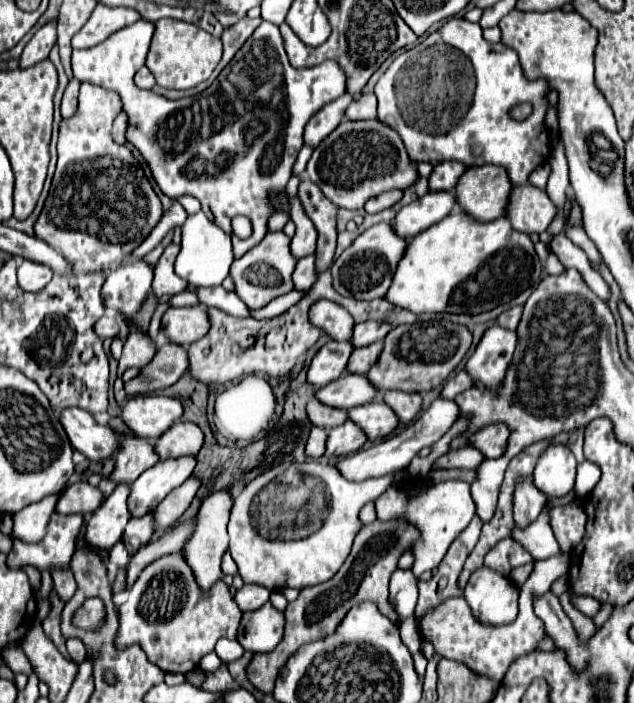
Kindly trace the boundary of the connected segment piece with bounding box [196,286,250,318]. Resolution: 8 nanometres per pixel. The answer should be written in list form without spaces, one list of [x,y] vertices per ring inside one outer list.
[[[222,286],[198,288],[196,296],[198,296],[198,300],[205,306],[220,308],[220,310],[232,314],[232,316],[240,316],[240,318],[250,316],[248,306],[236,296],[236,292],[226,291]]]

